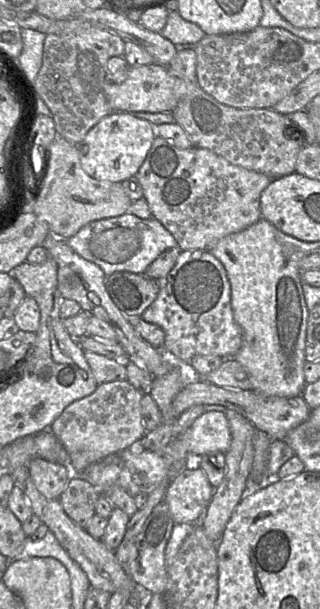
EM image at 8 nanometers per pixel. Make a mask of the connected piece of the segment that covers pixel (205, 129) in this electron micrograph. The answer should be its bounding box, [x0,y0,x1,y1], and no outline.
[167,49,304,179]

